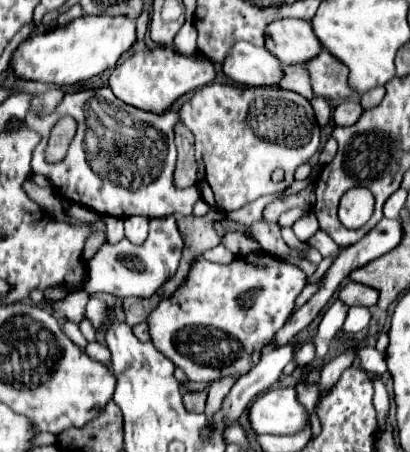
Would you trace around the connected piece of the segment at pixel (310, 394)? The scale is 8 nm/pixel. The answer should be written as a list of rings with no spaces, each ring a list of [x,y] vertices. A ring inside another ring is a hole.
[[[302,383],[300,385],[296,385],[296,391],[300,393],[300,401],[304,403],[304,407],[308,407],[308,413],[312,413],[312,409],[314,409],[314,405],[316,405],[316,401],[318,401],[318,391],[320,391],[320,387],[316,385],[316,387],[304,387]]]

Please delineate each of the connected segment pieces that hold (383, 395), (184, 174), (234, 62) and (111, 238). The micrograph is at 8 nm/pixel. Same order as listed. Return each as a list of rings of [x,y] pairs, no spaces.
[[[374,379],[374,407],[378,411],[378,419],[380,419],[380,429],[384,429],[384,421],[386,421],[386,415],[388,415],[388,393],[386,393],[386,387],[380,379]]]
[[[182,121],[174,127],[176,133],[176,145],[178,145],[178,165],[174,171],[174,183],[178,187],[192,187],[196,185],[196,161],[194,161],[194,145],[192,145],[192,133],[184,127]]]
[[[240,41],[224,59],[224,73],[240,85],[248,87],[272,87],[284,77],[282,63],[266,51],[266,47],[256,47],[252,43]]]
[[[100,217],[102,223],[106,225],[106,243],[118,243],[124,237],[124,227],[122,227],[122,219],[118,217]]]

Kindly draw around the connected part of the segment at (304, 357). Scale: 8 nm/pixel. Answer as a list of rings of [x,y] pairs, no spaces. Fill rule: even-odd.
[[[308,341],[308,343],[302,343],[302,347],[298,349],[298,353],[294,355],[294,363],[296,367],[306,367],[314,361],[314,345]]]

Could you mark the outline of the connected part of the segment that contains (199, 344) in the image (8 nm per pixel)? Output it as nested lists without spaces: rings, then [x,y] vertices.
[[[266,251],[238,255],[228,265],[200,259],[184,285],[150,313],[150,337],[190,381],[212,383],[222,377],[242,377],[258,361],[262,347],[288,321],[294,301],[306,287],[304,271]]]

